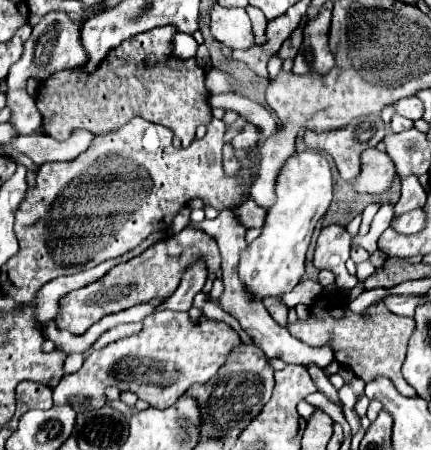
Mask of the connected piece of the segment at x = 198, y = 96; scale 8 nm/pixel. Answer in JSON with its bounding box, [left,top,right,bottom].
[36,29,213,147]

